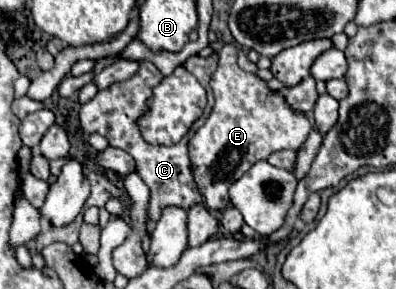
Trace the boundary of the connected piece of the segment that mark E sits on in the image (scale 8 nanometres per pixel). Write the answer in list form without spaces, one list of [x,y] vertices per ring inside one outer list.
[[[234,44],[222,46],[218,56],[218,68],[210,80],[216,104],[204,126],[188,142],[196,186],[212,210],[224,210],[230,204],[230,184],[246,174],[256,160],[266,160],[272,152],[284,148],[298,150],[312,132],[312,124],[304,112],[290,108],[280,92],[270,90],[262,78],[244,72],[236,64]]]

